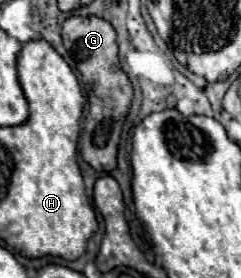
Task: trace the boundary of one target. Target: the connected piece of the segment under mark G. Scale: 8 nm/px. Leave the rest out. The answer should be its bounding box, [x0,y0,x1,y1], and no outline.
[62,17,132,173]

